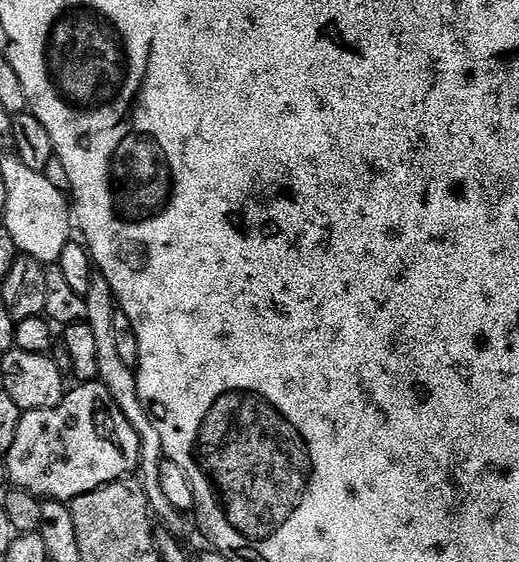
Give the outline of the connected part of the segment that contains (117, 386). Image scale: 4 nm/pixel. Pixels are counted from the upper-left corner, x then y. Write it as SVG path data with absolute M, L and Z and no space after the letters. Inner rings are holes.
M95 273L92 288L88 288L86 293L86 303L88 304L86 321L89 322L93 334L96 336L96 348L98 349L97 381L102 382L104 388L108 388L108 392L112 392L112 400L116 400L120 412L124 412L128 424L132 424L132 428L138 433L139 440L142 441L140 444L140 481L150 501L153 517L159 523L162 521L161 525L171 534L181 535L181 530L186 526L185 520L182 519L185 518L183 511L172 508L172 503L164 497L164 491L160 488L160 464L164 461L160 432L154 430L154 420L146 411L146 406L138 395L138 376L135 367L124 364L124 360L120 360L119 354L116 353L116 336L114 335L116 303L112 288L108 284L108 280L104 280L102 274Z

